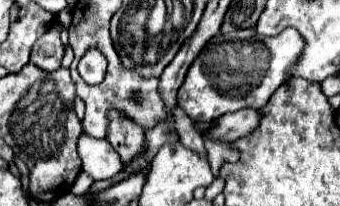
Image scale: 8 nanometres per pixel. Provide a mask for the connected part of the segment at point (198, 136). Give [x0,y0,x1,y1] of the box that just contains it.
[174,107,208,159]

